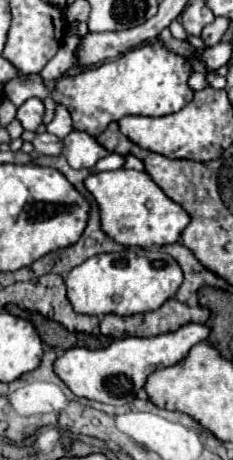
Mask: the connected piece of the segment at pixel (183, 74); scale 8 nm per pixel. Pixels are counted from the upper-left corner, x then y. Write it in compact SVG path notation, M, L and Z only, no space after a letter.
M153 39L127 51L117 61L83 69L73 77L61 77L51 95L55 103L67 107L77 131L97 137L111 121L119 121L125 115L161 117L183 109L195 95L187 83L191 73L193 69L187 57L167 49L161 39Z

